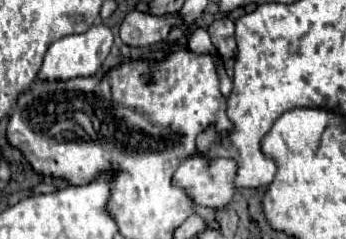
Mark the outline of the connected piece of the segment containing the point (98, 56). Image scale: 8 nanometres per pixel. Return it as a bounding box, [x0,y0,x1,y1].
[39,24,113,80]

